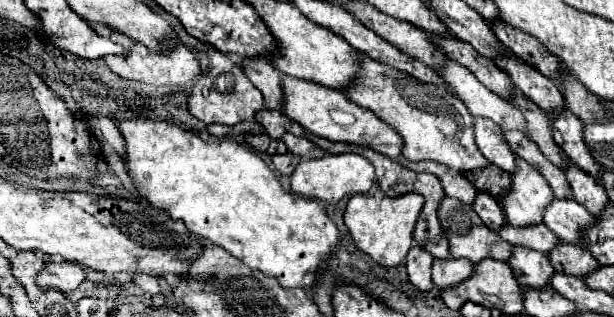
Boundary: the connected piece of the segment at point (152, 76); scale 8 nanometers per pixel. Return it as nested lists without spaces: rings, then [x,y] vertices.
[[[89,23],[101,37],[107,37],[119,45],[123,45],[123,53],[121,55],[105,55],[103,61],[107,63],[107,67],[123,77],[123,79],[133,79],[133,81],[143,81],[143,83],[153,83],[153,85],[173,85],[179,87],[191,79],[195,79],[201,73],[201,67],[195,59],[195,55],[183,45],[179,43],[179,47],[175,47],[175,51],[171,51],[171,55],[163,55],[163,51],[151,51],[149,47],[143,47],[143,43],[133,41],[125,35],[119,35],[117,31],[111,31],[109,27],[103,27],[99,23]]]

